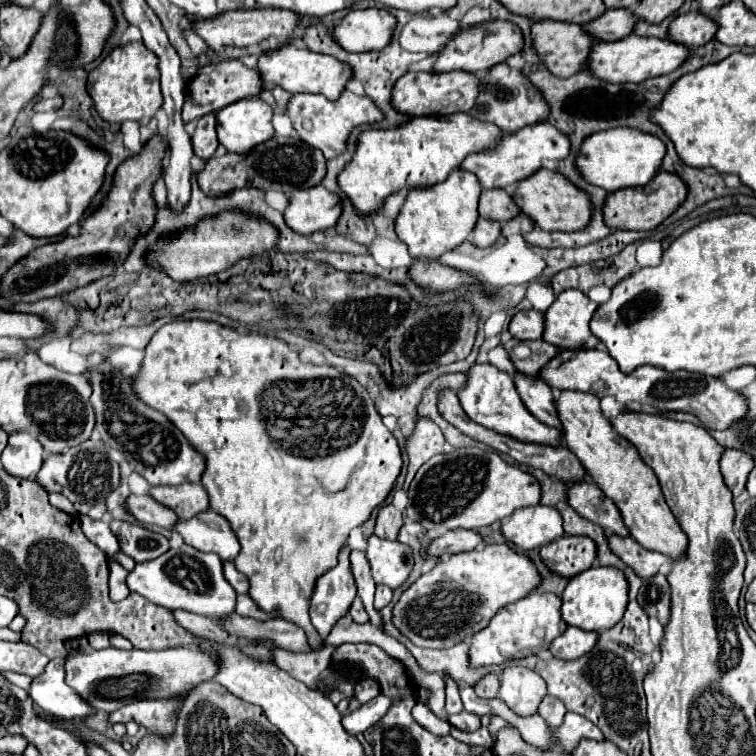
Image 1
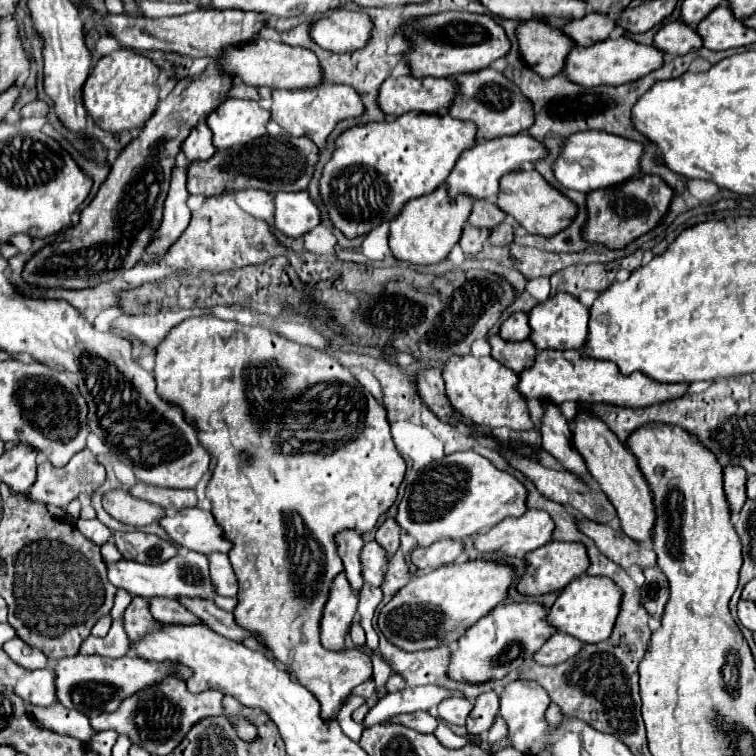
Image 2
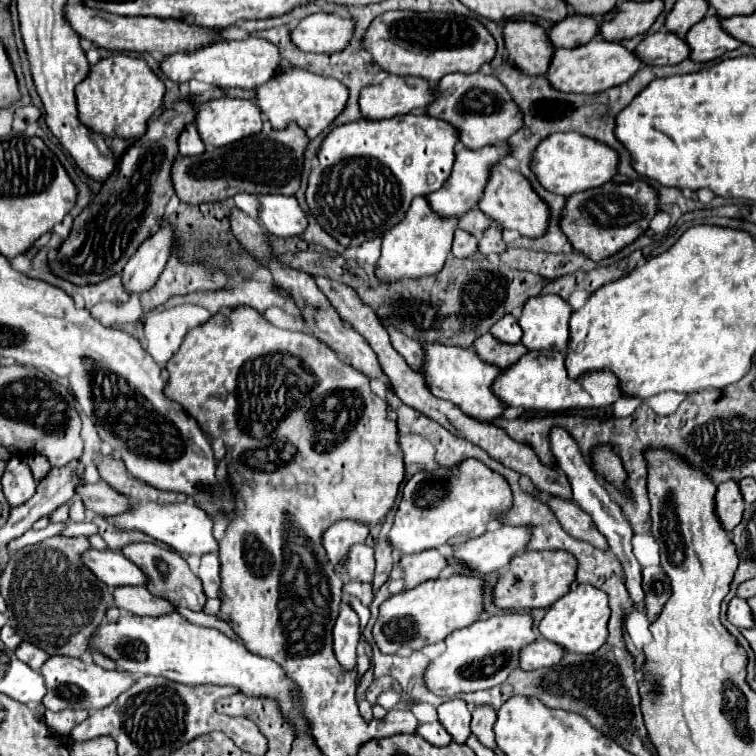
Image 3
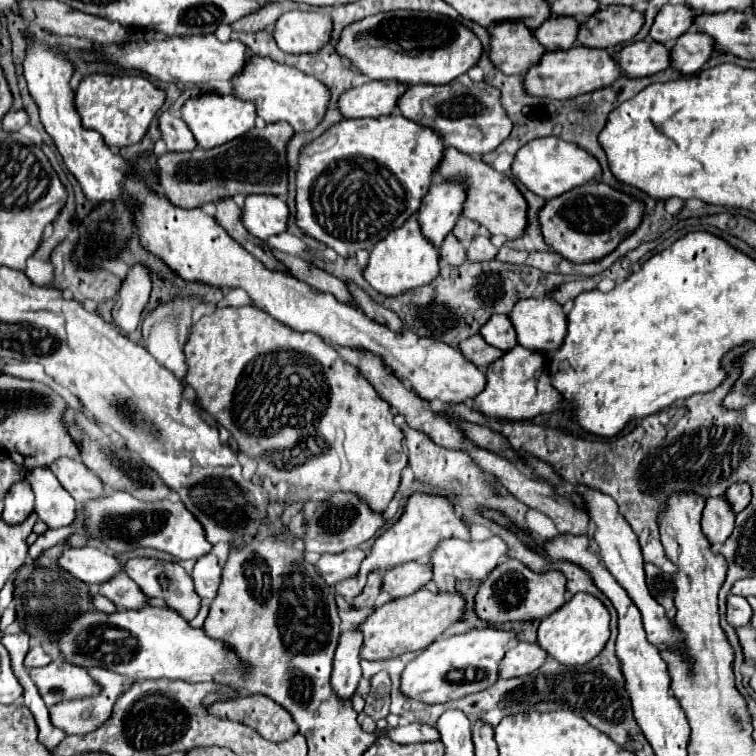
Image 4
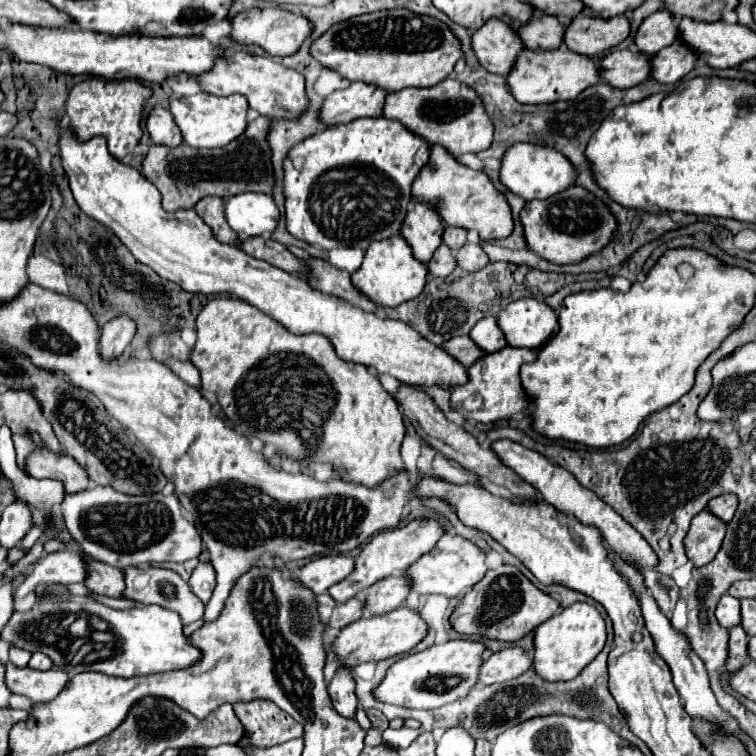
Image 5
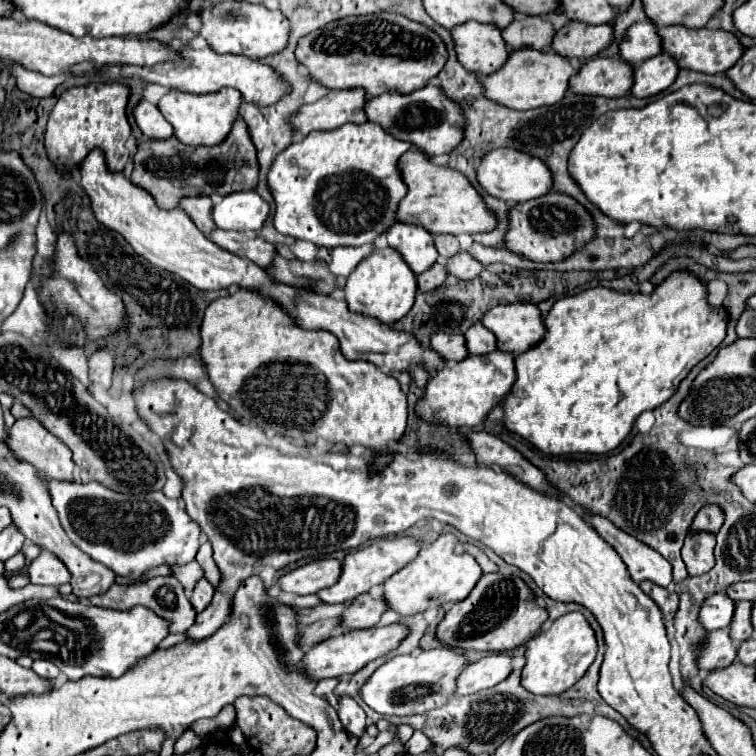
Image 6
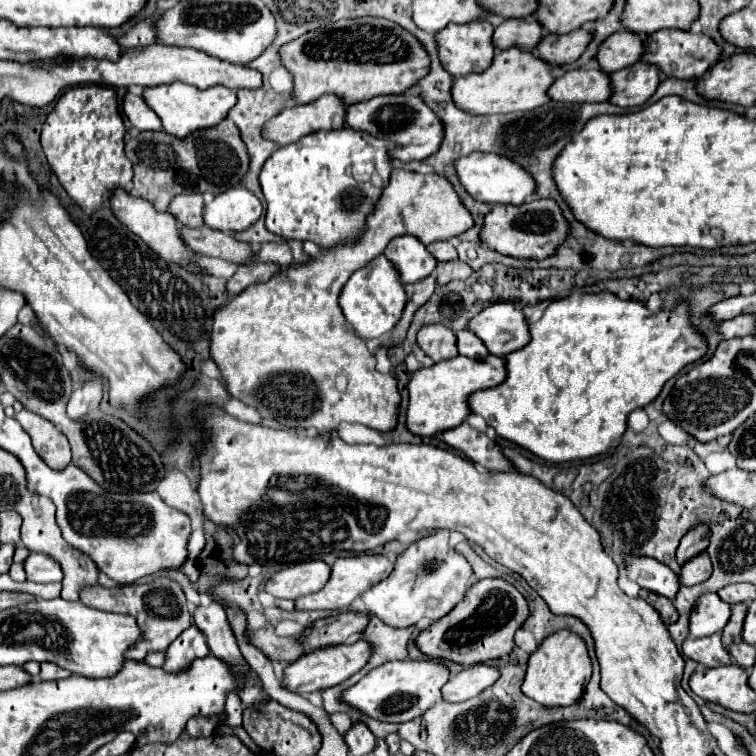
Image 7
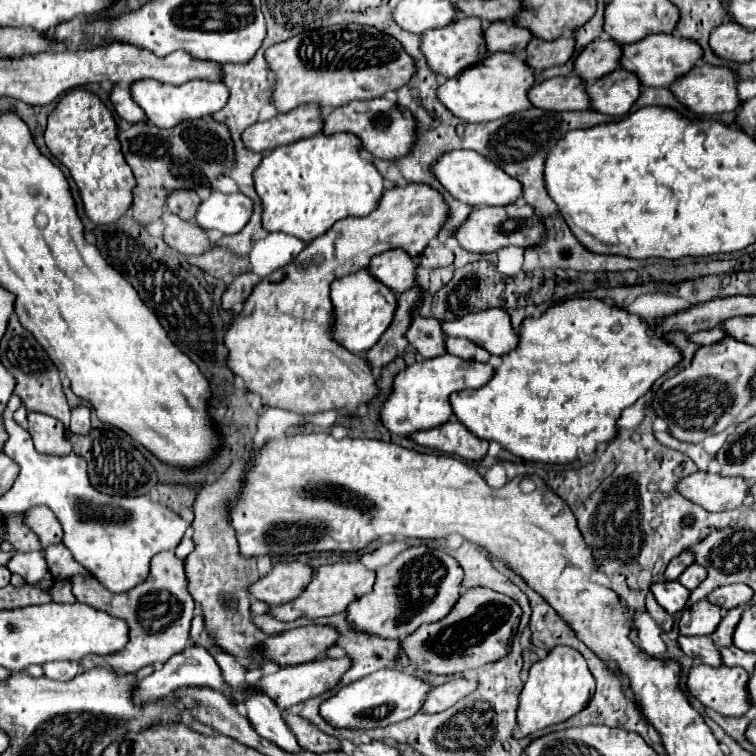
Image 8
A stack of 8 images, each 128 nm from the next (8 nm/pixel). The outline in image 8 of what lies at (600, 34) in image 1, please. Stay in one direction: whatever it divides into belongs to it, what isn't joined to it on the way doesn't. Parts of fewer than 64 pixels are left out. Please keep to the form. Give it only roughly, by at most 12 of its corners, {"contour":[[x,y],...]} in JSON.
{"contour":[[492,22],[482,36],[488,52],[522,56],[528,30]]}

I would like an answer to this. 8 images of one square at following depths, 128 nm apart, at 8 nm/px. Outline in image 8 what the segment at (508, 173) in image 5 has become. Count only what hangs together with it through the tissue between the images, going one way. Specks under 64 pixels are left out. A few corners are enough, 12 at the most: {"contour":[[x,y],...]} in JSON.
{"contour":[[452,150],[430,166],[468,206],[506,206],[520,182],[474,150]]}

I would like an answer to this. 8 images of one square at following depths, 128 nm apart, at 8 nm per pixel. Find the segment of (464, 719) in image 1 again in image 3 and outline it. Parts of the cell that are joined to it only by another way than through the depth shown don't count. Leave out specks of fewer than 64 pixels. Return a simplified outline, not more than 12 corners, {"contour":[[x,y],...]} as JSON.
{"contour":[[492,706],[472,710],[472,734],[482,746],[494,750]]}

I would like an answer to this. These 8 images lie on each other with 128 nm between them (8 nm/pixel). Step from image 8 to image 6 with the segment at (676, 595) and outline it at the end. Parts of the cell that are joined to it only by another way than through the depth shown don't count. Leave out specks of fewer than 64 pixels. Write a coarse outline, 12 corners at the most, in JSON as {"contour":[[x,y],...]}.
{"contour":[[602,516],[586,520],[636,584],[670,586],[672,566]]}

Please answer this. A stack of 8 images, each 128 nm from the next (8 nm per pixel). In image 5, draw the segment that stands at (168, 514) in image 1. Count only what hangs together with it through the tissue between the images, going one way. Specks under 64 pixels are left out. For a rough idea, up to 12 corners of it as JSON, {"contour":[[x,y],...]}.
{"contour":[[36,444],[24,466],[28,476],[60,480],[66,494],[88,488],[88,474],[72,456]]}

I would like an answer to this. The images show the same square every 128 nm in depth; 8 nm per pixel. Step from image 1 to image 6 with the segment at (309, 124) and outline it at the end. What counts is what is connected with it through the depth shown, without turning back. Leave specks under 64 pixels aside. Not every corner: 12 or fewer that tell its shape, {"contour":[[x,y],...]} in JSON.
{"contour":[[196,37],[176,60],[104,66],[106,80],[140,78],[192,94],[236,88],[274,104],[288,92],[260,60],[216,54]]}

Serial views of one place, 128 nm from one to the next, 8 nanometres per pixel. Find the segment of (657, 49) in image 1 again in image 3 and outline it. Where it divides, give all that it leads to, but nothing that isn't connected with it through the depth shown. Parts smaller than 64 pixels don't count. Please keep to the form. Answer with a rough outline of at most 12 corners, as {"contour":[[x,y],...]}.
{"contour":[[592,38],[556,50],[546,80],[558,92],[596,94],[640,68],[618,42]]}

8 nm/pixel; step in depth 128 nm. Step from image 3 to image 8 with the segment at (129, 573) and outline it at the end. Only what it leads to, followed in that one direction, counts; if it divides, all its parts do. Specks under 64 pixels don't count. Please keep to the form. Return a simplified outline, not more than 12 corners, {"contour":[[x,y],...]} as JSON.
{"contour":[[14,552],[6,566],[28,584],[48,574],[42,552]]}

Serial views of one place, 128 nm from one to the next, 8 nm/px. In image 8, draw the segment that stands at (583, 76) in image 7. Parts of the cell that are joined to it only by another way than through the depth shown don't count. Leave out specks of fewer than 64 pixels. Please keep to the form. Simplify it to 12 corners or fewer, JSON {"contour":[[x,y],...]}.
{"contour":[[574,74],[534,84],[528,100],[544,112],[590,108]]}

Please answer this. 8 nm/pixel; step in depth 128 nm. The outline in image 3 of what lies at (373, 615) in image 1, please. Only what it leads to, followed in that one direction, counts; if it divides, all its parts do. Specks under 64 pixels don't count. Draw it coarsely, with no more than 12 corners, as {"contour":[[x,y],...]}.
{"contour":[[352,520],[334,522],[322,536],[328,560],[336,566],[370,528]]}

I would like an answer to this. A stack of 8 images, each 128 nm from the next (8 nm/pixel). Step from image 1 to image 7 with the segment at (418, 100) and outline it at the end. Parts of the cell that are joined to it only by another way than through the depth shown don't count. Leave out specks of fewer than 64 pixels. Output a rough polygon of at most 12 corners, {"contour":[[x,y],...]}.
{"contour":[[322,96],[272,116],[262,136],[286,146],[344,126],[346,106]]}

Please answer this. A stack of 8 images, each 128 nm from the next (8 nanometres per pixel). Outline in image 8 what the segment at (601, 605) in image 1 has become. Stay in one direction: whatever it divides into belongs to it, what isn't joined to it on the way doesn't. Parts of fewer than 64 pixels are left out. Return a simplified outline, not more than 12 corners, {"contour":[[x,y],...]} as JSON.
{"contour":[[556,646],[520,694],[520,740],[588,706],[594,678],[582,654]]}

